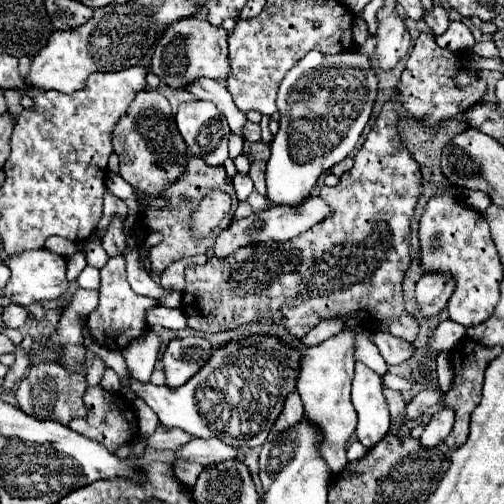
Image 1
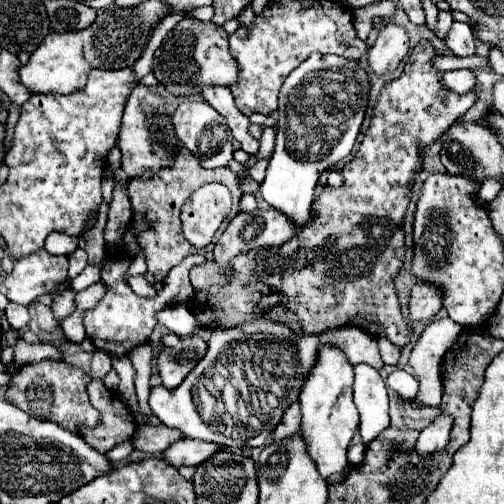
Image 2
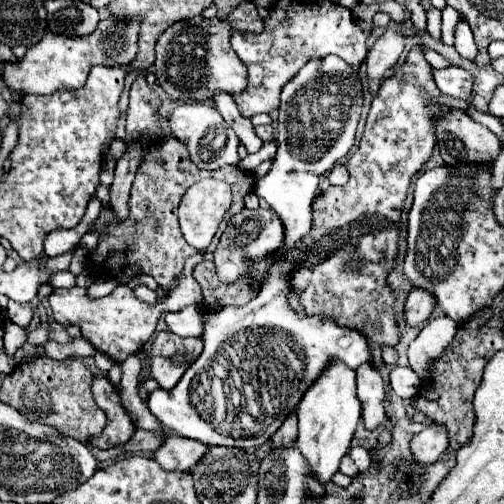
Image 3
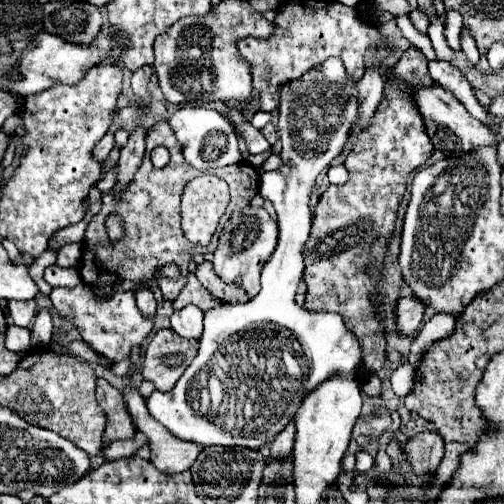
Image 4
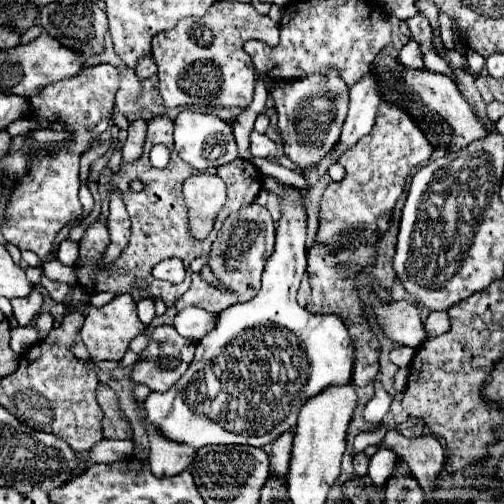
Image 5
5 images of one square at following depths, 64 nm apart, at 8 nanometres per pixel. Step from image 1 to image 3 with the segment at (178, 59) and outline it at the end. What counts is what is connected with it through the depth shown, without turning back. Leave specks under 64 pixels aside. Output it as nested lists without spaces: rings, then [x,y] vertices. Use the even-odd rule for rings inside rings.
[[[252,2],[240,4],[228,20],[206,20],[202,16],[180,20],[172,24],[156,42],[154,70],[158,84],[166,90],[172,100],[210,100],[214,92],[228,92],[232,96],[246,88],[246,66],[236,58],[230,48],[230,36],[234,32],[262,32],[264,22],[260,20]]]

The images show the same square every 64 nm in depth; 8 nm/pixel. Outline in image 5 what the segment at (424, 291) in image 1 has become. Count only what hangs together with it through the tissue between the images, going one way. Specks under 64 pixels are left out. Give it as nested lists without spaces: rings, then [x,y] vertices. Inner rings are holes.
[[[370,296],[372,306],[378,314],[378,322],[384,330],[384,334],[394,342],[406,342],[406,346],[420,346],[426,338],[420,310],[410,300],[400,300],[394,304],[380,304],[376,296]]]

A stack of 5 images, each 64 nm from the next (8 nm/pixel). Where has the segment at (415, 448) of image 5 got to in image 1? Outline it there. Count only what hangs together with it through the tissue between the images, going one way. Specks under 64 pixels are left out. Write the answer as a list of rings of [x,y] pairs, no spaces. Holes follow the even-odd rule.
[[[440,408],[432,414],[432,420],[430,424],[424,428],[422,436],[420,436],[420,442],[426,446],[426,448],[434,448],[438,446],[440,442],[444,442],[444,438],[450,434],[452,430],[452,424],[454,424],[454,412],[450,408]]]

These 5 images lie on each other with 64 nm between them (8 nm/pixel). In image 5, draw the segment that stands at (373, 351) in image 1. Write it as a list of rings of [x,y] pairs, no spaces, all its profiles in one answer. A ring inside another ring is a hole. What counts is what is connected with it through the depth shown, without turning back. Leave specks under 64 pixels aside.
[[[336,74],[336,90],[328,86],[328,78],[322,76],[306,76],[304,80],[276,82],[272,98],[276,102],[278,112],[278,130],[282,134],[284,154],[294,162],[298,174],[306,174],[316,168],[322,158],[332,152],[334,144],[340,140],[340,132],[348,114],[348,86]],[[264,176],[262,180],[264,184],[264,190],[270,192],[270,194],[276,194],[280,198],[280,220],[278,220],[278,230],[276,230],[276,248],[272,252],[272,256],[268,258],[266,262],[266,268],[262,272],[262,290],[258,292],[258,296],[254,296],[250,302],[244,302],[244,304],[232,304],[230,308],[218,312],[218,320],[212,328],[212,332],[208,332],[208,336],[204,336],[200,342],[198,342],[198,354],[194,356],[190,368],[186,370],[186,374],[182,376],[180,382],[176,382],[168,392],[152,392],[146,400],[144,400],[144,408],[146,408],[146,414],[148,414],[148,420],[152,424],[156,424],[160,428],[160,432],[174,440],[174,442],[182,442],[182,444],[190,444],[194,448],[202,448],[206,444],[248,444],[248,446],[266,446],[270,442],[274,442],[280,434],[284,434],[288,428],[294,428],[296,426],[296,418],[298,418],[298,412],[300,408],[304,406],[304,402],[322,392],[324,388],[328,386],[338,386],[338,384],[348,384],[350,378],[352,378],[352,368],[354,368],[354,340],[350,338],[344,322],[336,316],[336,314],[314,314],[314,312],[308,312],[306,308],[298,306],[296,302],[296,292],[298,292],[298,286],[300,286],[300,280],[302,280],[302,274],[306,272],[306,210],[304,210],[304,204],[302,204],[302,194],[298,188],[294,186],[288,186],[288,184],[282,184],[280,180],[272,178],[272,176]]]

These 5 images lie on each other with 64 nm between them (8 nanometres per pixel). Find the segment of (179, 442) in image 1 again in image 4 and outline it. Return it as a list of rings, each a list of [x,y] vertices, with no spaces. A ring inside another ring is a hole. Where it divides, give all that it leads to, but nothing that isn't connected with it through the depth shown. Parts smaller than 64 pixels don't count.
[[[136,432],[136,438],[128,438],[128,440],[120,440],[120,442],[112,442],[110,446],[104,448],[104,456],[106,460],[118,460],[118,458],[128,458],[134,456],[138,448],[148,446],[148,438],[142,432]]]

